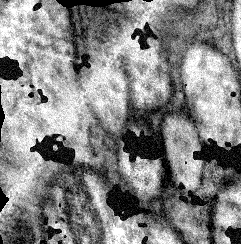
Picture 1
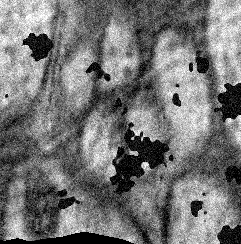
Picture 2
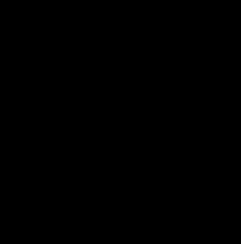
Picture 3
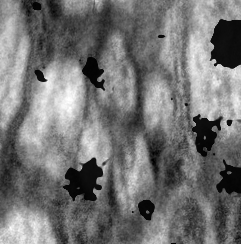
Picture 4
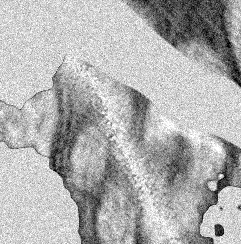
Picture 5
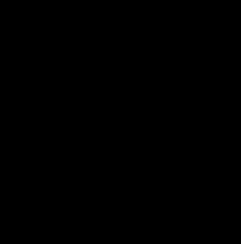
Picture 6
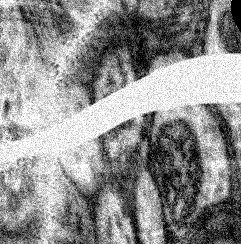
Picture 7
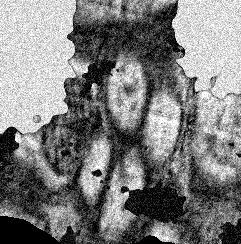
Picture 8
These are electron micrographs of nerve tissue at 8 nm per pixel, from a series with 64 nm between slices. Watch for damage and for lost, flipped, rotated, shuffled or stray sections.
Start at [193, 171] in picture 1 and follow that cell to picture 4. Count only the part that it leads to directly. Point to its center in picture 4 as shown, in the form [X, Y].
[95, 150]

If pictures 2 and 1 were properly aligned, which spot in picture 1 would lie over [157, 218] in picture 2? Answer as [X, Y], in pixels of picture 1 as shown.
[202, 237]

